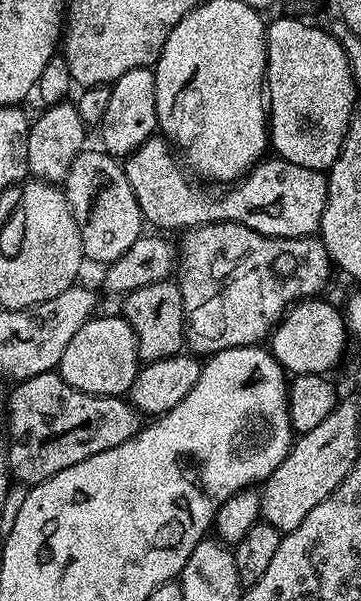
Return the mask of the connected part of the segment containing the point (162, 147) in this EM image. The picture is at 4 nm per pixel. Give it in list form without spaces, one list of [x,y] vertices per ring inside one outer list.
[[[154,134],[150,140],[143,142],[143,146],[139,146],[139,150],[130,154],[123,167],[127,182],[131,182],[131,190],[141,207],[142,217],[157,227],[154,229],[188,230],[204,224],[235,222],[275,238],[294,240],[314,235],[320,229],[323,210],[327,206],[328,175],[307,166],[295,166],[295,162],[269,159],[262,159],[247,175],[228,186],[214,186],[190,175],[173,145]]]

